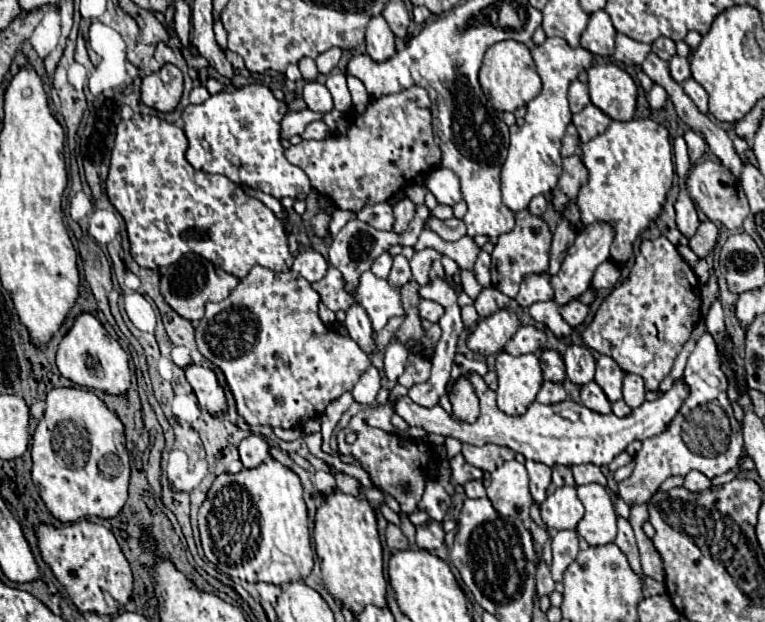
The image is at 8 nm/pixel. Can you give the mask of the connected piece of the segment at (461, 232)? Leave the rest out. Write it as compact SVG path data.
M430 218L426 222L426 228L434 230L442 240L446 242L456 242L462 236L466 236L466 226L460 218L450 218L450 220L438 220L438 218Z

